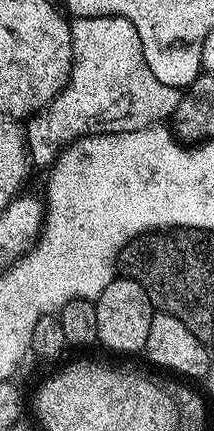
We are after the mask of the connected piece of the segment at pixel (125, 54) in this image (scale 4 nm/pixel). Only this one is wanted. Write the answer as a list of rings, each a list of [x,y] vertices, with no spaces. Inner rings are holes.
[[[78,16],[71,24],[71,38],[73,39],[73,74],[71,79],[66,82],[65,89],[44,110],[38,112],[35,116],[28,117],[27,123],[23,128],[25,133],[25,150],[29,153],[29,163],[34,169],[48,169],[56,162],[57,157],[61,155],[61,152],[69,144],[74,144],[75,141],[83,139],[84,136],[98,136],[99,134],[107,134],[108,132],[143,130],[144,128],[150,128],[153,124],[168,121],[179,106],[183,95],[182,89],[167,86],[163,82],[159,82],[159,78],[155,78],[155,74],[151,74],[151,70],[143,58],[143,46],[139,42],[139,34],[135,30],[135,26],[127,18],[123,18],[122,16]]]

